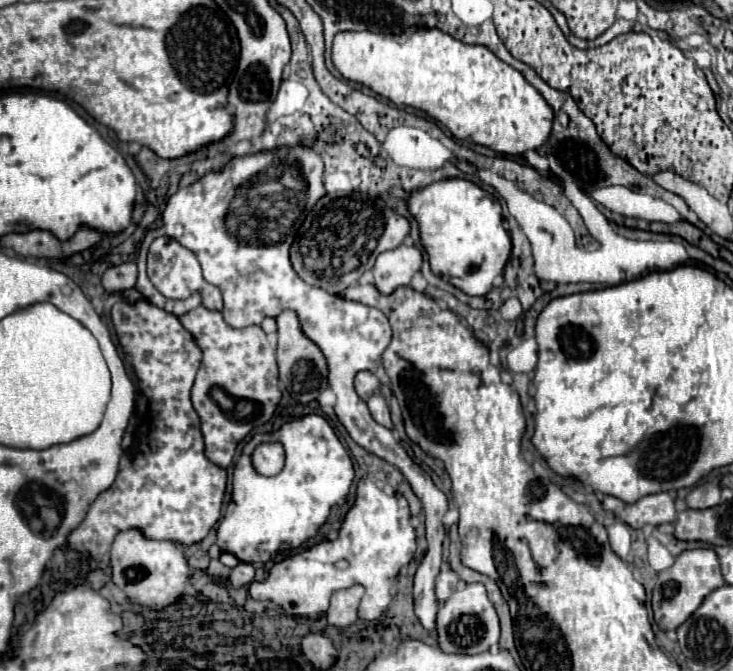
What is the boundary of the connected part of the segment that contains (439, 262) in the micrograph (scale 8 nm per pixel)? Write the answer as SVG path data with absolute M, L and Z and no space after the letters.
M453 177L411 191L405 205L419 225L419 239L427 251L433 275L467 295L487 295L511 253L511 239L501 227L503 217L497 197L473 181Z

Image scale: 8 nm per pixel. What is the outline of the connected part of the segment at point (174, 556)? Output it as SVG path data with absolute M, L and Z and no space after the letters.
M127 529L115 537L111 545L111 569L113 583L123 589L131 601L155 609L163 609L183 595L189 573L187 561L173 541L147 539L139 529Z

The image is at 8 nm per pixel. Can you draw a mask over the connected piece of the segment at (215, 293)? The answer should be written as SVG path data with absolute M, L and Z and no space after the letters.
M215 285L207 287L207 291L203 291L203 303L207 303L207 309L211 309L211 311L221 311L223 309L221 291Z

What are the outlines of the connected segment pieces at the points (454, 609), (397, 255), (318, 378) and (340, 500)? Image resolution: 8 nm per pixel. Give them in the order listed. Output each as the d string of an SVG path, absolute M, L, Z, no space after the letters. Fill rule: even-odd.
M469 583L463 591L455 591L437 613L437 641L447 653L483 653L499 641L499 619L481 583Z
M399 245L397 249L381 253L373 265L377 291L389 295L399 285L409 285L411 277L421 269L421 263L423 255L413 245Z
M283 311L277 317L279 325L279 347L277 347L277 363L281 373L283 387L291 393L295 401L311 403L319 397L323 389L327 389L327 363L321 349L303 333L299 325L299 317L295 311Z
M303 415L273 433L255 433L235 463L233 493L217 527L215 543L223 553L231 553L243 563L267 563L283 543L301 547L317 535L331 507L347 503L353 477L353 461L347 449L321 415ZM263 439L279 439L287 453L285 467L275 477L263 477L251 465L251 453Z

